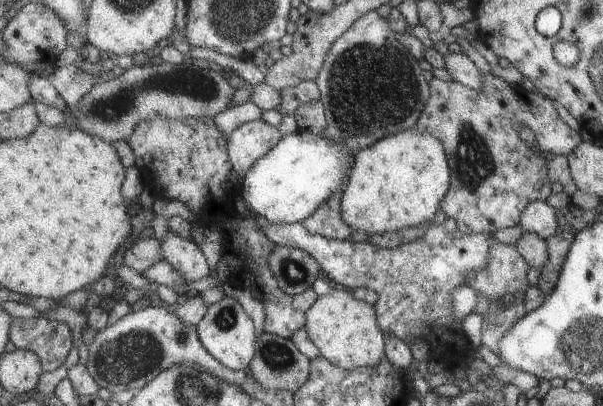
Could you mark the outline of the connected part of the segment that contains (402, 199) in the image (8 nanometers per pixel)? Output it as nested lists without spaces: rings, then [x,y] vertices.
[[[409,129],[357,152],[355,166],[341,192],[341,218],[348,227],[368,235],[428,225],[450,184],[451,171],[443,145],[433,135]]]

